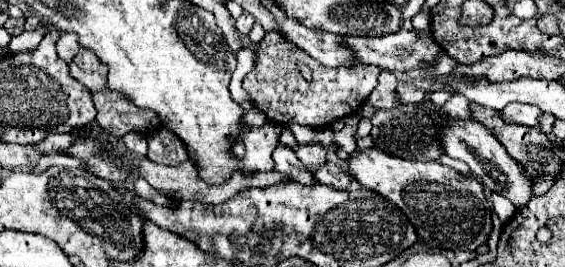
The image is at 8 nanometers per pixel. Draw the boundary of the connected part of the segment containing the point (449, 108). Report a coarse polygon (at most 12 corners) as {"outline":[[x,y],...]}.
{"outline":[[454,94],[442,108],[452,118],[470,118],[468,100]]}

